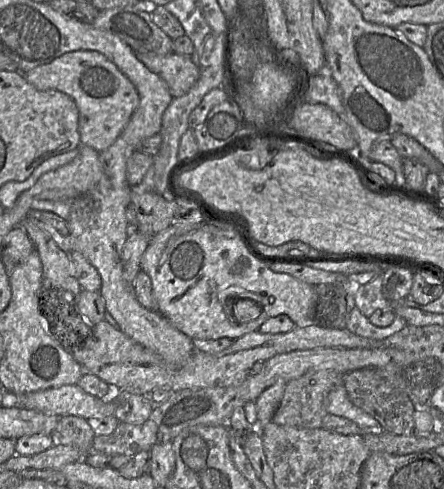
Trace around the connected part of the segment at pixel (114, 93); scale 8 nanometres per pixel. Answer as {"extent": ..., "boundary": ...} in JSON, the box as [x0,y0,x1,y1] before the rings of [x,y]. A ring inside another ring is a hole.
{"extent":[23,51,139,153],"boundary":[[[97,51],[68,52],[23,74],[35,88],[58,90],[74,100],[78,108],[80,143],[99,153],[115,142],[139,104],[139,95],[132,82]]]}

